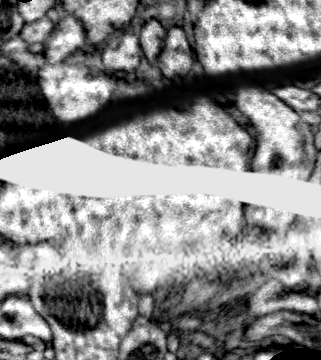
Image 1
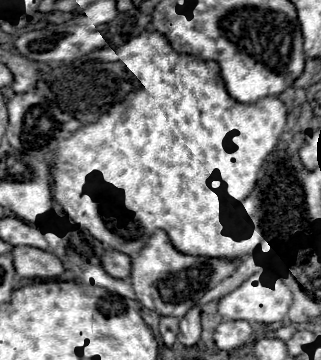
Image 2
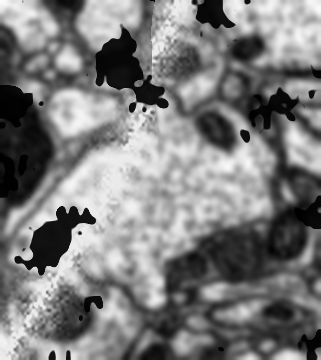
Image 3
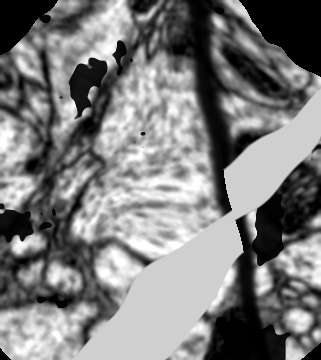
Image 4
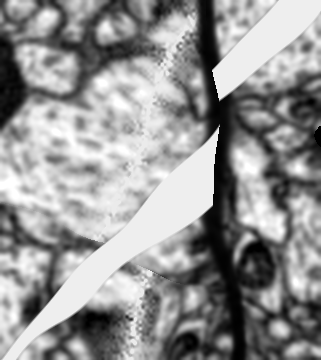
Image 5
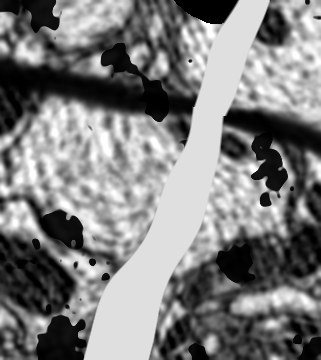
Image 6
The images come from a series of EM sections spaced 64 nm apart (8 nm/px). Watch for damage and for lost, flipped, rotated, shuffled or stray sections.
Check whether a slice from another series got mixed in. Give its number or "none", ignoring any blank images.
none

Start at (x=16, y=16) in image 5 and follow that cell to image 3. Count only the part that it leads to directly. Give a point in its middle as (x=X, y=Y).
(x=36, y=65)

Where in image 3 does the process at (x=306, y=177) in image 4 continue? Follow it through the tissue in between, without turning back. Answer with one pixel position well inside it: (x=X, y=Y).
(x=79, y=328)

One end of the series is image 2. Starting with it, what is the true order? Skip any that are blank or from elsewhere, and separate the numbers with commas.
2, 3, 6, 1, 4, 5

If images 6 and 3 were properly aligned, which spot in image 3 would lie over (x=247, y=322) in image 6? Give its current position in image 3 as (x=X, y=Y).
(x=234, y=306)

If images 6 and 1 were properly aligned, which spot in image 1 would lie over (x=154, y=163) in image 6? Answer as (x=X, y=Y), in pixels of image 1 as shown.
(x=154, y=152)

